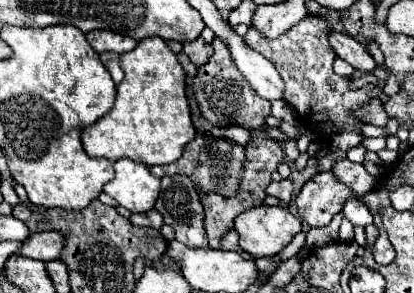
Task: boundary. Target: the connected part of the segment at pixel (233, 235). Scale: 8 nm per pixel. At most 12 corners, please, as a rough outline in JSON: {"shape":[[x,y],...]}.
{"shape":[[229,229],[221,239],[221,249],[247,255],[239,247],[239,233]]}

